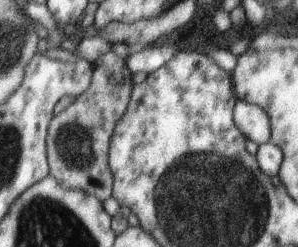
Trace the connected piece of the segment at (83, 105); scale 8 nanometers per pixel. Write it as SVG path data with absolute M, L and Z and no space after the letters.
M108 52L96 65L97 69L92 86L54 117L49 128L49 153L51 175L62 181L66 190L86 190L92 196L98 196L102 202L114 197L116 178L111 164L111 147L118 124L130 108L134 92L134 73L127 58L121 58L116 52Z

